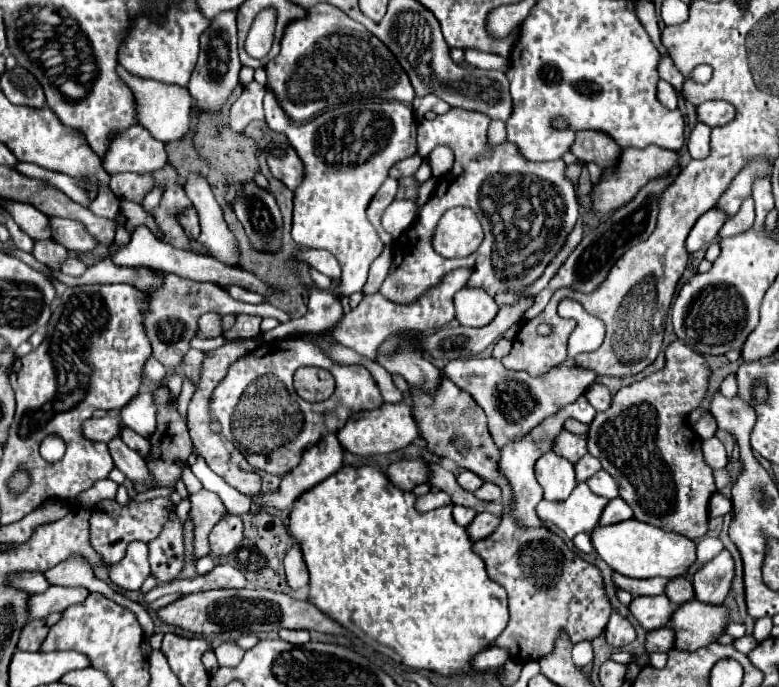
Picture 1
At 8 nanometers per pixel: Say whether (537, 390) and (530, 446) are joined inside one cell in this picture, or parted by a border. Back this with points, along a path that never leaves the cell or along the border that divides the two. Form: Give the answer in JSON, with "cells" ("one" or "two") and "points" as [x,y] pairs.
{"cells":"two","points":[[511,443],[524,439],[525,435],[532,434],[541,423],[545,422],[545,419],[552,418],[554,415]]}

